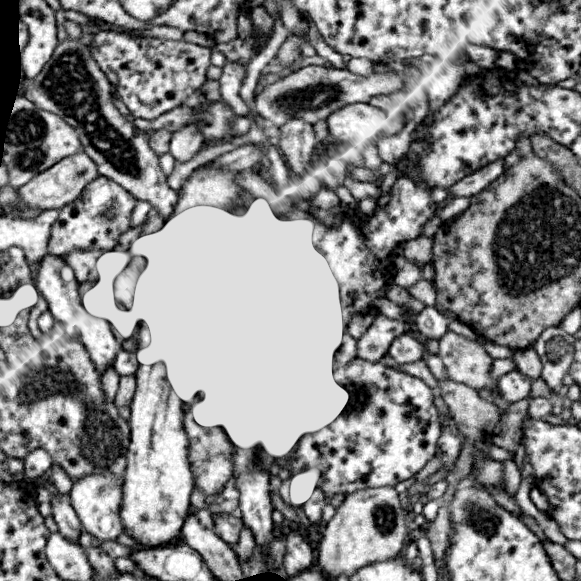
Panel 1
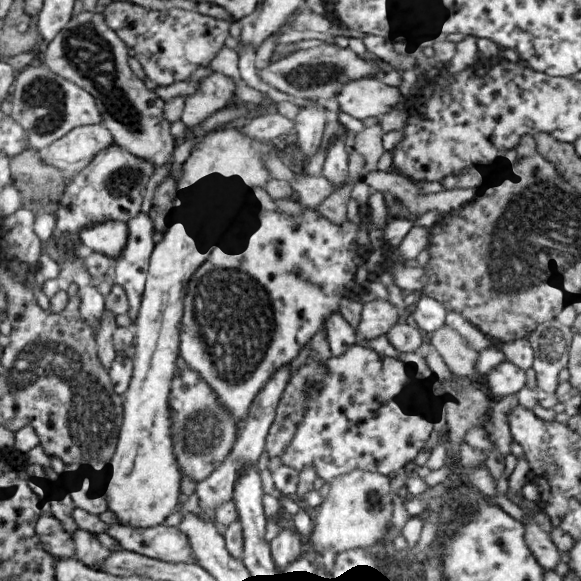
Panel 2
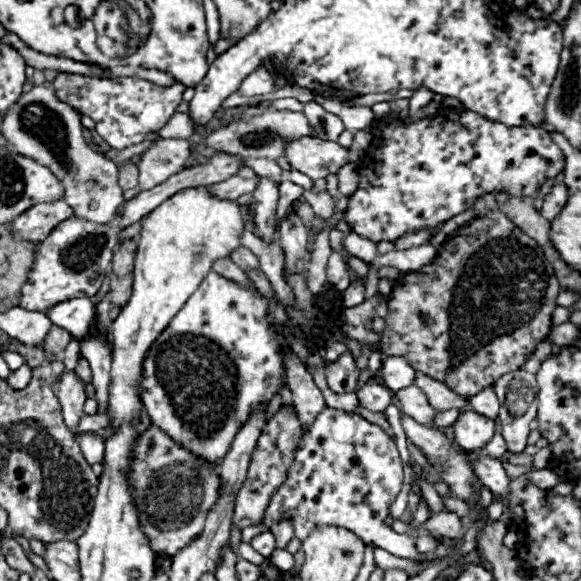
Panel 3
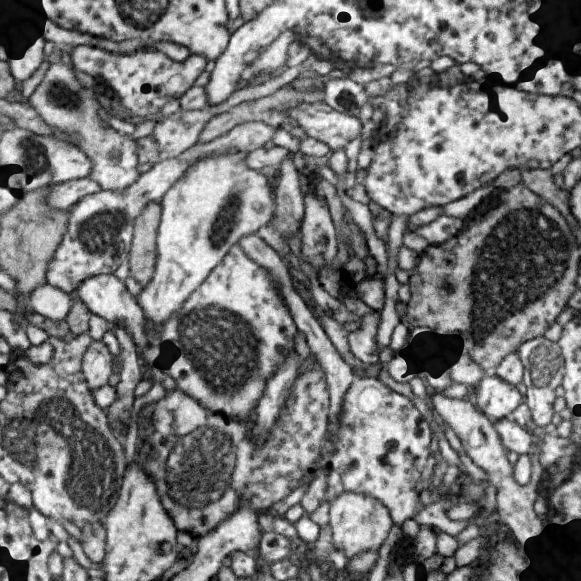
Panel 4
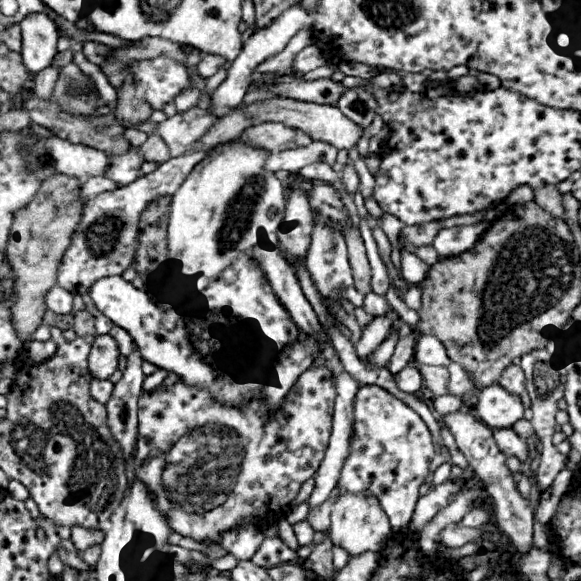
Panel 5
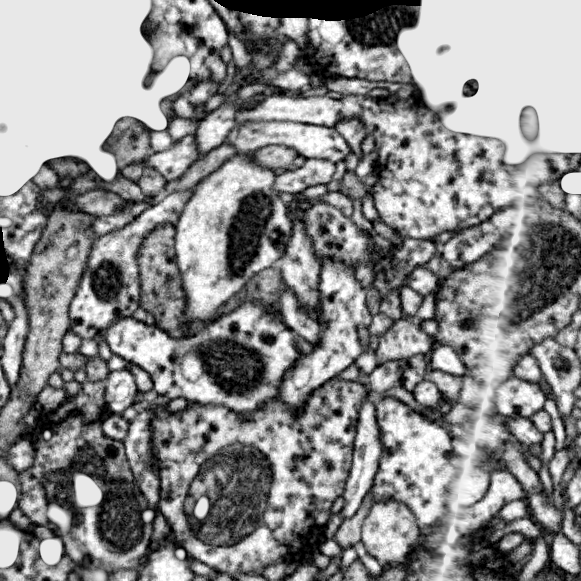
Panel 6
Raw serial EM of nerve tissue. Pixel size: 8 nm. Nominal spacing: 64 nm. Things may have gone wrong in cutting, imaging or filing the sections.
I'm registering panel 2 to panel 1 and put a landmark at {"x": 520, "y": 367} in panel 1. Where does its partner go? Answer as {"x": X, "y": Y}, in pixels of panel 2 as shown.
{"x": 515, "y": 359}

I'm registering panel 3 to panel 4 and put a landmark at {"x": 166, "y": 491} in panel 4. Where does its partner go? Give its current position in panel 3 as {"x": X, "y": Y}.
{"x": 140, "y": 518}

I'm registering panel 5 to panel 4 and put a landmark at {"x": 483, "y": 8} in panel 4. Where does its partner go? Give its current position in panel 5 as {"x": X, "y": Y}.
{"x": 500, "y": 20}

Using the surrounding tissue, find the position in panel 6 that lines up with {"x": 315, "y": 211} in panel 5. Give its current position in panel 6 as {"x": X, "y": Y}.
{"x": 317, "y": 231}

